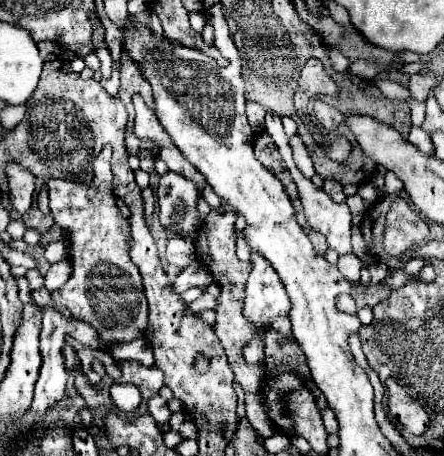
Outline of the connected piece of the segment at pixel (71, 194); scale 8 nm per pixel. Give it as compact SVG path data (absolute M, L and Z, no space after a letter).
M102 149L96 157L92 185L76 185L66 179L48 181L52 217L68 231L70 261L74 267L68 283L50 293L50 297L68 307L76 319L92 325L104 345L140 339L148 327L148 303L142 277L126 253L126 219L116 207L116 197L110 191L110 185L110 149Z

